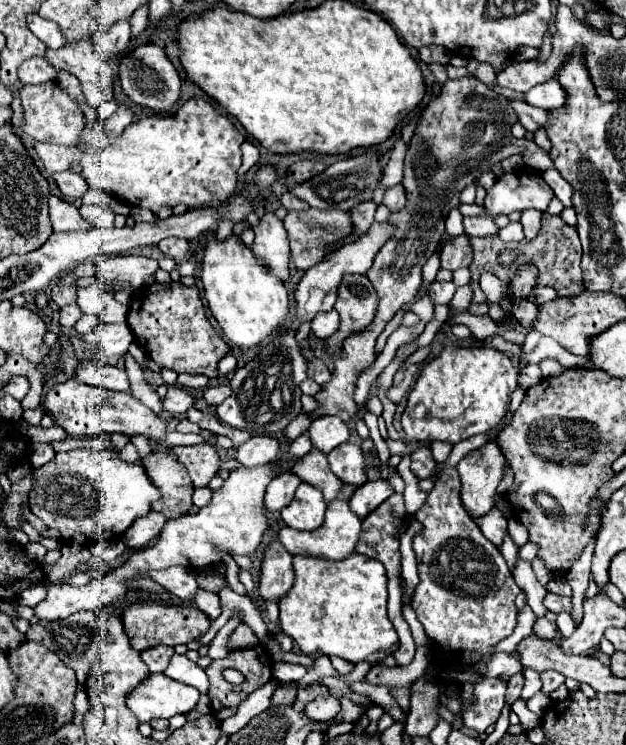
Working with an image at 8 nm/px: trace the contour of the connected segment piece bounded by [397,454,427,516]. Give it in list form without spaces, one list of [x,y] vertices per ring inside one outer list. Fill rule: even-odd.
[[[403,454],[403,456],[401,456],[401,464],[397,466],[397,470],[399,470],[401,478],[405,480],[405,504],[407,504],[407,516],[413,516],[413,514],[421,508],[421,504],[425,502],[427,494],[419,490],[417,478],[415,478],[415,474],[411,472],[409,466],[411,466],[411,456],[409,456],[409,454]]]

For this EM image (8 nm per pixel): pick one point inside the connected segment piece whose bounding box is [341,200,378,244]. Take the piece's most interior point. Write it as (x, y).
(362, 216)

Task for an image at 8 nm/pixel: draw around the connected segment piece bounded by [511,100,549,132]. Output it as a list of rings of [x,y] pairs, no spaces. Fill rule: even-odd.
[[[511,100],[513,102],[513,108],[517,110],[517,116],[519,116],[519,122],[535,132],[539,128],[545,128],[545,124],[549,122],[549,112],[547,110],[541,110],[541,108],[535,108],[535,106],[529,106],[529,104],[523,104],[519,100]]]

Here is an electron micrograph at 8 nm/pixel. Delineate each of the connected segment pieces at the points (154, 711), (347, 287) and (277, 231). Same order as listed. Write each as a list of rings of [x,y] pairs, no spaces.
[[[151,674],[145,686],[129,696],[129,708],[139,722],[153,722],[191,712],[197,706],[199,696],[195,686],[177,682],[165,674]]]
[[[349,274],[349,278],[341,282],[335,306],[335,310],[341,316],[341,324],[333,336],[323,340],[327,358],[335,358],[343,350],[345,338],[359,334],[373,324],[373,318],[377,314],[377,304],[379,304],[377,292],[367,276]]]
[[[263,214],[253,232],[255,232],[255,242],[251,246],[253,254],[265,260],[267,270],[287,284],[291,280],[291,268],[289,268],[291,252],[283,222],[275,214]]]

